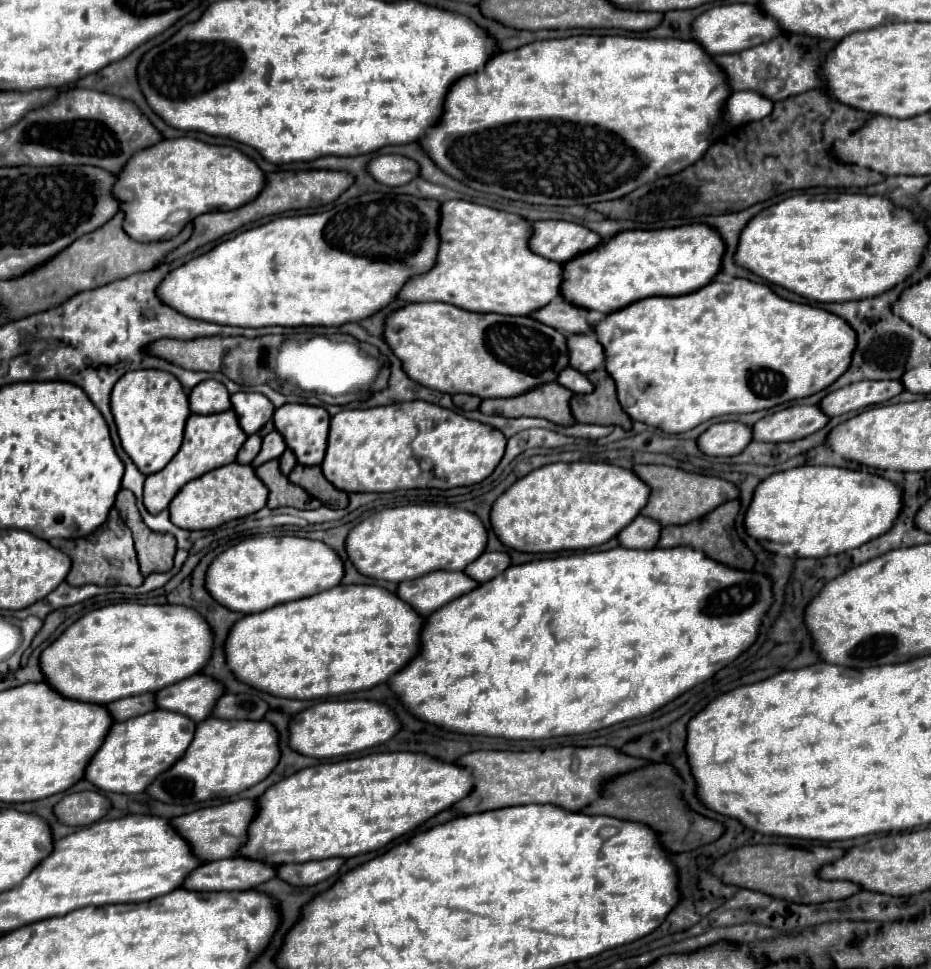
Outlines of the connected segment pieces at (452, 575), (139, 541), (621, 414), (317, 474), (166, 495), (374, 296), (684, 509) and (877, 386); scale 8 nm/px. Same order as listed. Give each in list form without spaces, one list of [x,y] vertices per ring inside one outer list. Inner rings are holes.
[[[438,570],[432,574],[424,574],[414,582],[402,582],[398,586],[398,594],[400,598],[404,598],[404,602],[410,602],[410,606],[418,614],[430,616],[446,602],[468,594],[476,586],[478,582],[474,582],[466,572]]]
[[[130,490],[118,492],[116,508],[122,512],[122,518],[126,518],[126,526],[132,530],[142,576],[154,572],[168,572],[172,568],[172,560],[176,552],[176,538],[172,534],[152,532],[148,530],[148,526],[144,526],[140,512],[136,508],[134,494]]]
[[[594,370],[586,374],[592,382],[594,390],[590,394],[574,394],[570,398],[570,410],[576,422],[580,424],[612,424],[630,430],[632,418],[622,410],[620,402],[616,400],[614,380],[608,376],[606,370]],[[596,418],[610,418],[610,422],[596,422]]]
[[[296,466],[290,474],[288,474],[290,482],[296,486],[302,486],[310,496],[318,498],[324,506],[330,508],[346,508],[348,506],[348,494],[342,490],[336,490],[336,486],[332,486],[320,466]]]
[[[226,410],[220,414],[208,414],[208,416],[192,414],[186,422],[184,442],[182,442],[178,454],[166,464],[166,468],[162,468],[160,472],[156,472],[152,476],[146,476],[146,484],[144,484],[144,506],[146,506],[146,510],[150,514],[158,514],[158,512],[166,510],[170,500],[182,490],[184,484],[200,478],[202,474],[214,470],[214,468],[220,468],[224,464],[232,464],[246,438],[248,436],[238,426],[238,418],[236,418],[234,410]]]
[[[374,192],[374,194],[362,194],[358,198],[352,198],[346,204],[338,204],[328,212],[310,214],[310,216],[274,218],[268,224],[250,228],[250,230],[240,232],[238,236],[234,236],[230,240],[220,242],[210,252],[206,252],[202,256],[196,256],[196,258],[188,260],[186,264],[182,264],[180,268],[172,270],[170,274],[166,274],[164,282],[156,288],[156,296],[166,306],[172,306],[174,310],[180,310],[182,314],[188,314],[190,318],[204,318],[204,322],[216,322],[216,324],[228,324],[228,326],[250,326],[250,328],[260,328],[260,326],[340,326],[340,324],[346,324],[346,322],[358,322],[358,320],[364,320],[364,318],[372,316],[380,308],[388,306],[396,298],[398,290],[402,288],[402,284],[410,276],[422,274],[422,272],[426,272],[434,266],[436,252],[438,252],[438,234],[436,234],[438,208],[440,208],[440,202],[436,202],[436,200]]]
[[[638,464],[632,470],[652,488],[650,500],[642,508],[642,514],[658,520],[662,526],[686,524],[690,520],[702,518],[704,514],[712,512],[720,504],[724,504],[728,500],[736,500],[740,496],[740,490],[736,484],[732,484],[724,478],[716,478],[716,476],[694,474],[694,472],[686,472],[682,468],[672,468],[672,466],[664,466],[664,464]]]
[[[886,380],[886,382],[854,382],[852,386],[844,386],[832,394],[828,394],[820,408],[828,416],[840,416],[846,412],[862,410],[874,404],[882,404],[904,390],[900,380]]]

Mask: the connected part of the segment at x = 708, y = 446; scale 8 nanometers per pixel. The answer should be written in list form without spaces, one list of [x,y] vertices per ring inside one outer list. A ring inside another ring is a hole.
[[[716,422],[700,438],[698,446],[708,456],[736,456],[752,442],[752,428],[742,422]]]

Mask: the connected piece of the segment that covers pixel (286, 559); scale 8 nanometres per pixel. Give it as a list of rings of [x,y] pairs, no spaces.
[[[260,536],[222,552],[208,568],[206,588],[226,608],[242,614],[262,612],[276,604],[300,600],[340,584],[344,564],[334,548],[320,540],[296,536]]]

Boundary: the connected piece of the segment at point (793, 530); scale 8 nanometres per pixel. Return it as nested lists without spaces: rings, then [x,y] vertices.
[[[798,466],[776,472],[758,484],[744,526],[770,552],[822,558],[886,534],[894,526],[902,504],[902,488],[882,476],[836,466]]]

